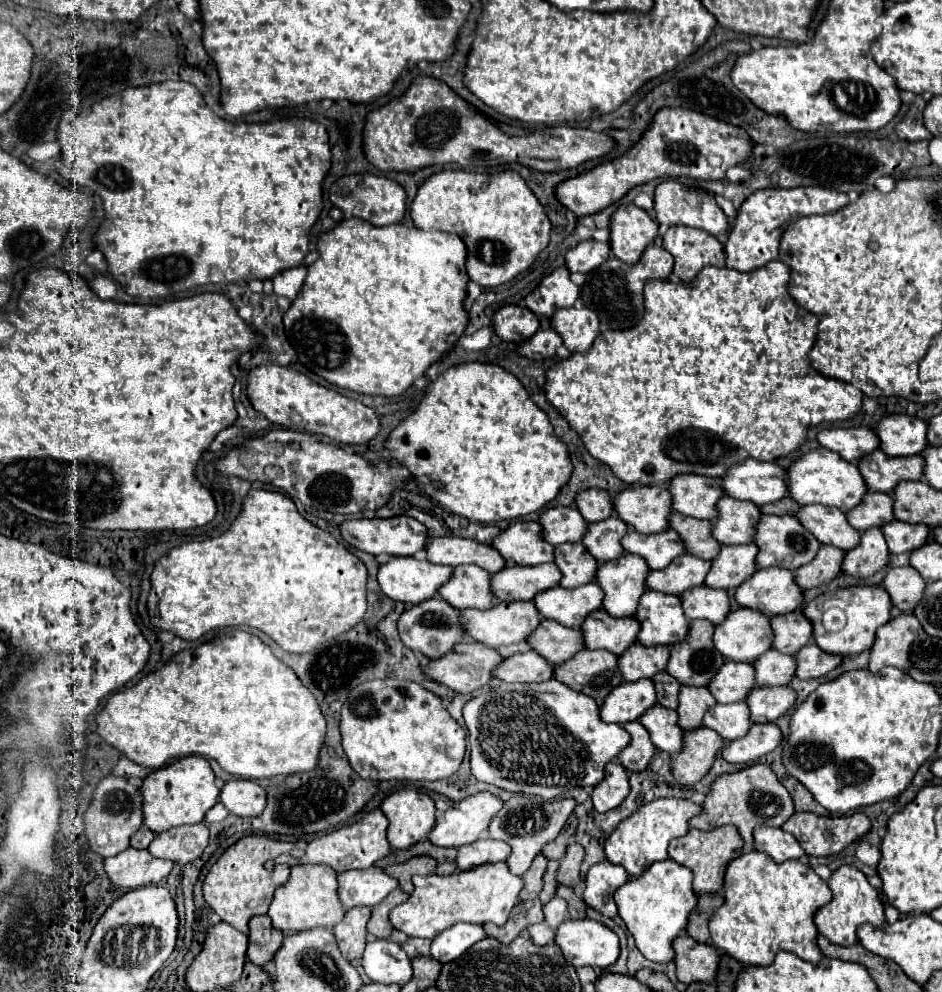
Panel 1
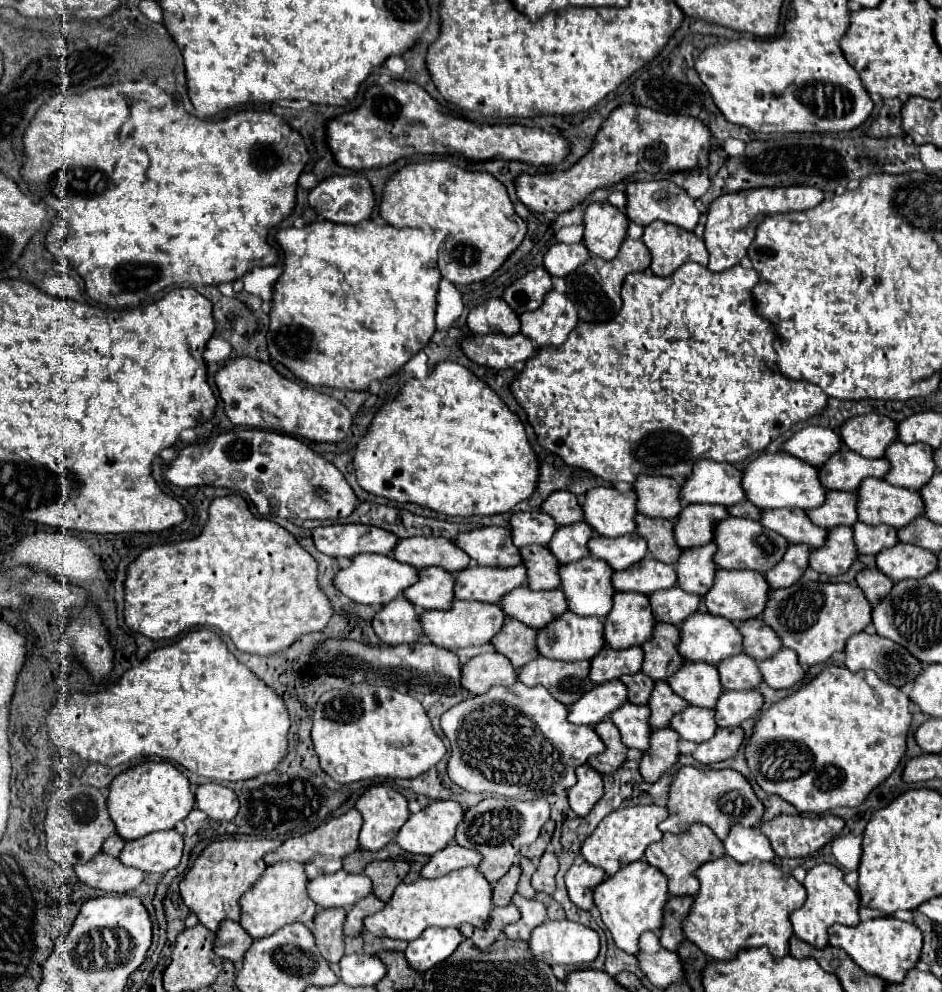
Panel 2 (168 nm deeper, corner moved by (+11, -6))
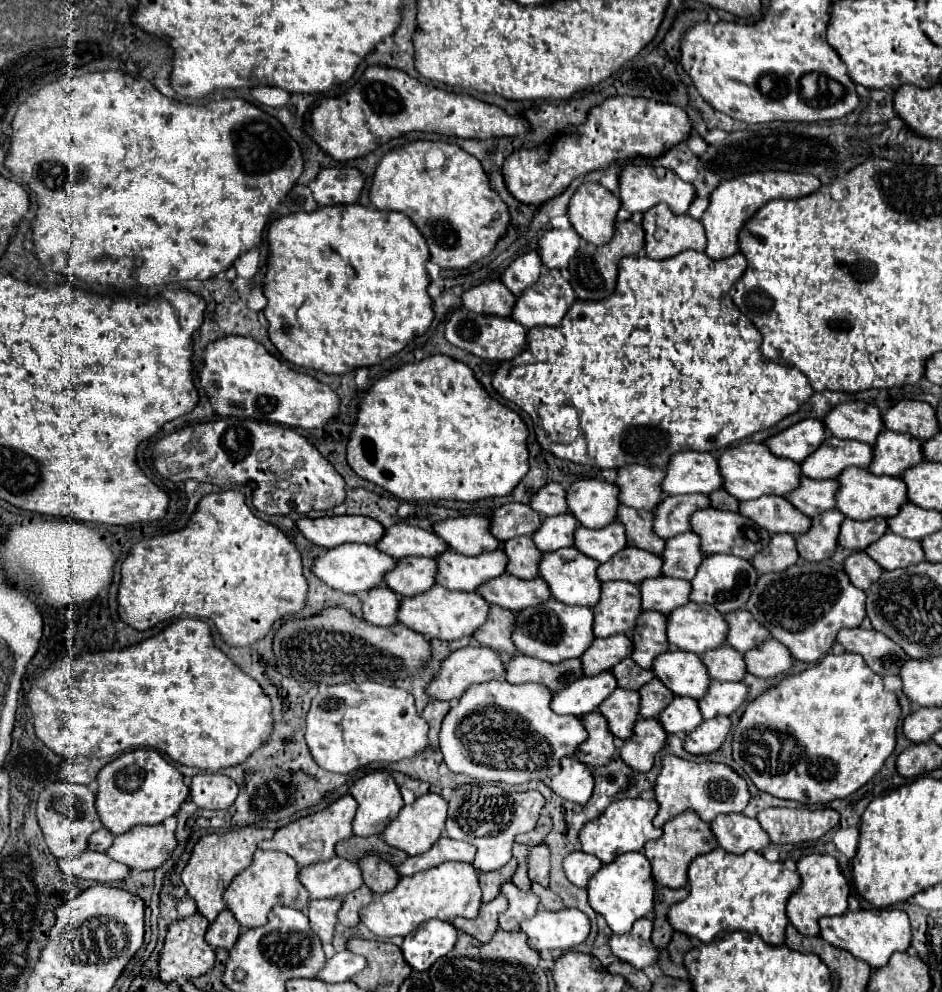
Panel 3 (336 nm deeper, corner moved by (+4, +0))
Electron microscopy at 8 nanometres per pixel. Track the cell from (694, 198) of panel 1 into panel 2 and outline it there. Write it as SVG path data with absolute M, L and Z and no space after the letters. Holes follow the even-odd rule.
M636 180L626 186L626 216L640 226L648 226L654 220L662 220L684 230L694 230L700 218L700 210L696 208L694 198L690 198L686 190L682 190L670 180Z

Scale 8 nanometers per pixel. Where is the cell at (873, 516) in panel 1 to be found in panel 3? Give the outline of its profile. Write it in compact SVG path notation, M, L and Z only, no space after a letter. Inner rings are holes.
M803 478L799 488L787 496L787 500L803 514L817 516L829 508L837 508L837 480L813 480Z

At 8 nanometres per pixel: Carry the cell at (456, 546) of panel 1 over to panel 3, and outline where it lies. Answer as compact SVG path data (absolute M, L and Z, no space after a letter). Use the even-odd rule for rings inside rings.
M395 524L387 528L385 536L377 542L377 548L397 560L405 556L437 558L441 552L449 550L445 540L439 540L439 536L431 530L421 530L407 524Z

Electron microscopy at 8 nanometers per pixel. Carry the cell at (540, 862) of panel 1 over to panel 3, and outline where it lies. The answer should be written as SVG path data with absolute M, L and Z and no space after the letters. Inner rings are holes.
M509 860L503 868L493 870L493 872L481 872L479 884L483 890L483 896L499 896L501 894L501 884L509 882L513 878L513 872L517 868L517 860Z

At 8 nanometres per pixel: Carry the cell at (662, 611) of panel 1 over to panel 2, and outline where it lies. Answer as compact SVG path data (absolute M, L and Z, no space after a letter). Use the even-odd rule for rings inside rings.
M614 592L614 606L604 618L604 638L610 648L640 646L654 630L648 596L638 592Z

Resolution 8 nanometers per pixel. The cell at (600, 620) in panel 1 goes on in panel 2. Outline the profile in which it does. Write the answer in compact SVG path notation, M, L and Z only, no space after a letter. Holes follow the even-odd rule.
M564 612L556 620L552 620L548 626L538 628L536 632L536 650L540 656L550 660L590 660L598 650L602 650L604 638L602 638L602 622L596 616L576 616L574 612Z

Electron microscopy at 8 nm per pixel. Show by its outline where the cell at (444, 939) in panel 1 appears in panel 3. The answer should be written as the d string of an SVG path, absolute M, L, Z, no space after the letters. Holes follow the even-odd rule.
M429 920L417 928L415 936L405 936L401 946L407 964L413 970L429 970L429 966L453 950L459 938L459 930L453 928L451 922L443 920Z

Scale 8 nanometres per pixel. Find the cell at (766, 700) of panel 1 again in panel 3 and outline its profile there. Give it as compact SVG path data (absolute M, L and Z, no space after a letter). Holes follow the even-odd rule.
M713 680L709 692L699 700L703 718L717 718L717 716L731 716L747 702L749 690L743 682L719 682Z

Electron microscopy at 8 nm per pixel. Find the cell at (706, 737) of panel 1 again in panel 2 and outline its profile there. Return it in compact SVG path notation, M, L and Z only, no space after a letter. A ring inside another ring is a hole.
M658 728L650 734L650 748L640 758L640 776L646 782L656 782L660 774L676 764L678 736L670 728Z

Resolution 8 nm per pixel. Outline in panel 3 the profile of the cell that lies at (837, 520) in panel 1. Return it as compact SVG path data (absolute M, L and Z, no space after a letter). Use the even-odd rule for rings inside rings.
M761 496L757 500L741 502L739 512L773 534L787 532L799 536L799 532L809 530L811 520L809 516L793 508L793 504L789 504L787 498L781 496Z

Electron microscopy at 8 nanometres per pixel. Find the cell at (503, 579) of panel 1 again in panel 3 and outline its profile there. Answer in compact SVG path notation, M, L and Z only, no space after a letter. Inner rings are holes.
M449 550L437 558L437 584L449 590L477 592L481 584L487 584L489 580L503 576L507 562L509 560L503 550L485 552L473 558Z

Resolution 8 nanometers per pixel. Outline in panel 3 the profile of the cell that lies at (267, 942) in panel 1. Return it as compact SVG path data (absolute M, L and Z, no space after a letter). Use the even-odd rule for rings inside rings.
M223 910L215 922L209 924L205 940L213 946L213 948L225 948L225 950L233 950L233 944L237 944L237 936L241 932L241 926L237 924L237 918L229 912Z

